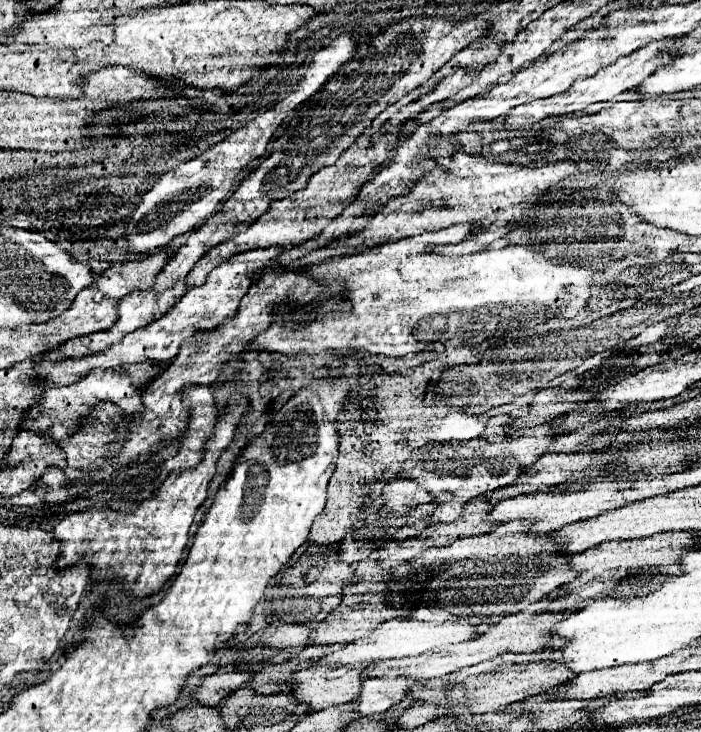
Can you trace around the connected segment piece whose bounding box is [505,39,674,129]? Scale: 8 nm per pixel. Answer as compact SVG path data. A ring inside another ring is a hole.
M662 39L662 41L658 41L658 43L650 43L650 45L646 45L646 47L638 49L638 51L634 51L634 53L630 53L630 55L626 55L626 57L622 57L622 59L618 59L614 65L610 65L610 67L598 71L594 77L588 77L588 79L582 79L582 81L574 83L574 87L570 87L570 91L566 91L566 93L560 93L560 95L554 95L554 97L545 99L537 99L530 103L512 108L505 117L507 128L514 128L512 125L513 122L511 121L510 123L510 116L511 120L514 120L514 122L519 123L521 120L521 124L525 123L522 124L523 126L528 126L530 124L527 123L533 124L545 117L578 113L578 111L582 111L584 107L588 107L588 105L592 105L592 103L610 101L610 99L616 97L618 93L622 93L622 91L626 91L626 89L634 89L634 87L640 85L646 77L650 77L650 75L654 73L654 69L658 69L660 65L666 65L666 57L670 57L670 55L664 53L662 49L664 49L668 43L672 43L672 41L674 41L674 39ZM515 112L521 113L515 115Z

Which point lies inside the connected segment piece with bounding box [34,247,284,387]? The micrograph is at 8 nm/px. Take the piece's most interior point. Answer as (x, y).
(203, 308)

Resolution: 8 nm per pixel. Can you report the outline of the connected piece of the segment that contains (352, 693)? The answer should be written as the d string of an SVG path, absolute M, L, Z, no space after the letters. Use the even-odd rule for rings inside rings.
M366 663L350 667L308 667L294 675L296 683L292 685L290 695L310 705L314 711L354 701L366 679L362 675L366 667Z

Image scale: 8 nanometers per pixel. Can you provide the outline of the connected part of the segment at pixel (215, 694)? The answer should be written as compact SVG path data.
M232 671L232 673L216 673L210 677L204 677L202 689L194 693L194 703L200 705L218 705L222 699L230 697L234 691L248 685L252 679L252 673L246 671Z

